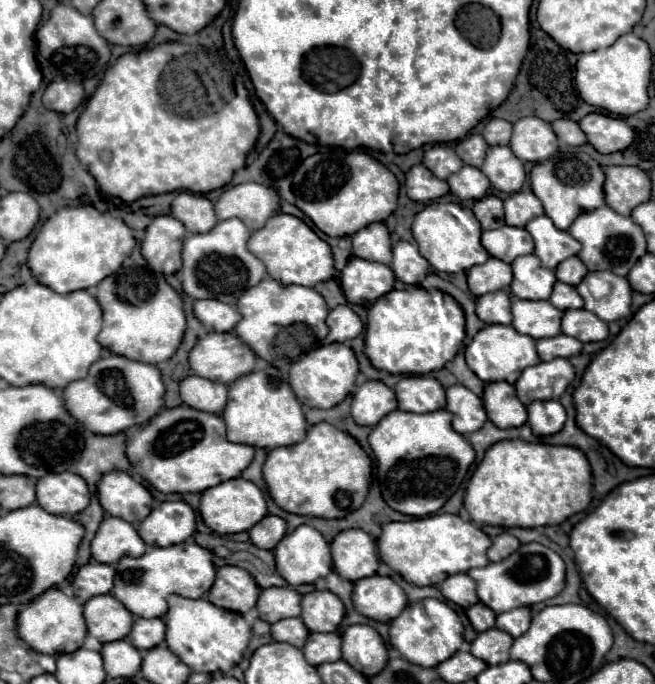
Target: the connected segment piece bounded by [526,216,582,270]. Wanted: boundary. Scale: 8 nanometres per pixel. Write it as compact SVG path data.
M538 216L526 224L526 230L534 238L534 254L542 260L544 268L554 270L562 260L576 256L582 248L578 240L574 240L568 232L558 230L548 216Z

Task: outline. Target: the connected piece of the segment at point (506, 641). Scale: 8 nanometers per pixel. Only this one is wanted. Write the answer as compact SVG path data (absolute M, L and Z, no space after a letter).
M490 628L476 636L470 652L474 656L478 656L480 660L484 660L488 666L494 666L494 664L502 664L508 660L512 642L514 642L514 638L510 634L506 634L498 628Z

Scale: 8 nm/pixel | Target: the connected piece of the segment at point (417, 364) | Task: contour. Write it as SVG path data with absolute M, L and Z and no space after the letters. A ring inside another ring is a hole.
M392 290L386 296L378 298L372 308L368 310L368 324L366 324L366 338L364 338L364 352L374 368L386 370L390 374L428 374L440 370L446 362L450 362L462 342L464 342L464 312L460 304L440 290Z

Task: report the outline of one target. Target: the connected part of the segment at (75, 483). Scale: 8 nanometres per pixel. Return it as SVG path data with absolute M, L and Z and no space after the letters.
M60 472L42 476L36 482L36 502L50 514L74 516L88 506L90 492L84 478L72 472Z

